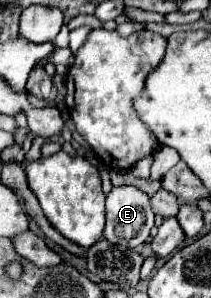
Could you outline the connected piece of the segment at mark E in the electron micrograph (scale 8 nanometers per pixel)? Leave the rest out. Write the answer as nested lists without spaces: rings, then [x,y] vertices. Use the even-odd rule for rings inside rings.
[[[118,186],[106,196],[104,240],[110,244],[136,248],[146,242],[154,226],[150,198],[134,186]]]

